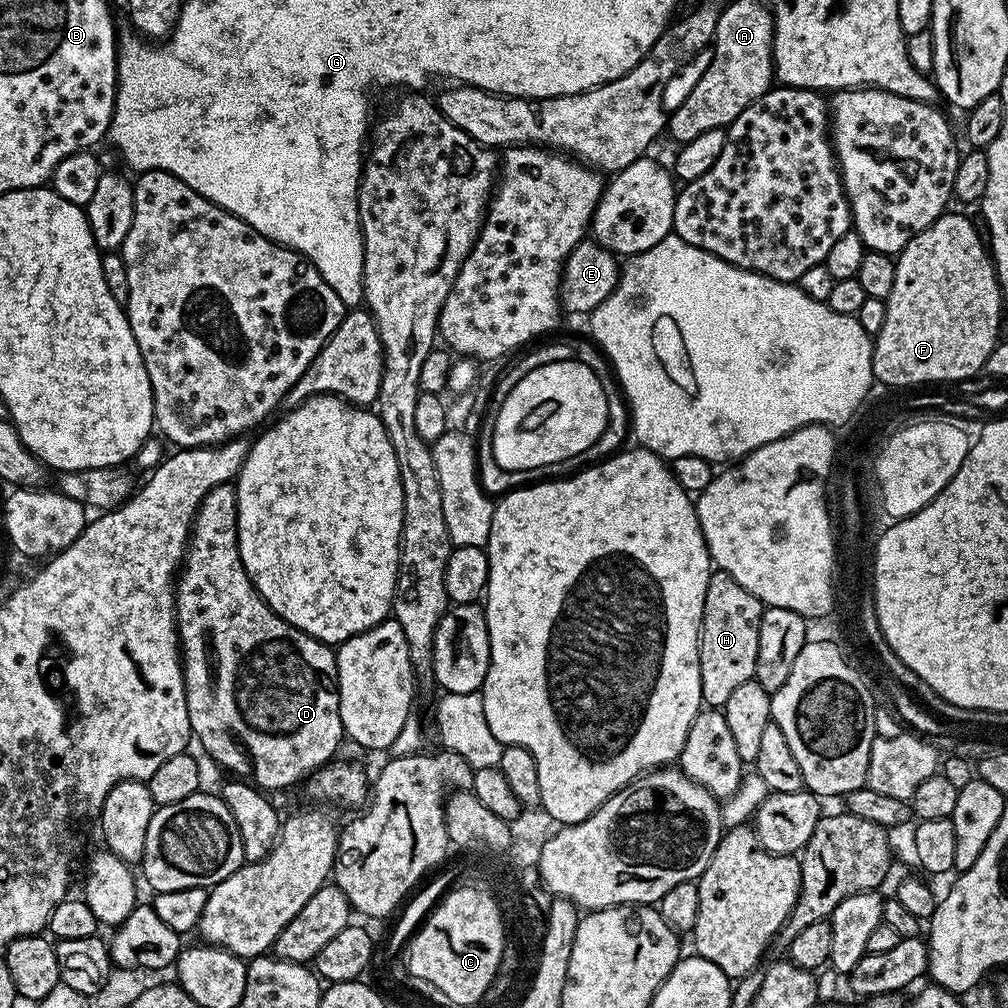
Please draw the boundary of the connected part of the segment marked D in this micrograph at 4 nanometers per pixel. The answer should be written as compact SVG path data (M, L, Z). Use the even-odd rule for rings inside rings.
M229 482L222 486L214 486L202 498L196 516L192 519L192 531L188 537L188 551L184 554L184 562L175 581L176 589L176 631L180 634L182 645L182 663L184 665L184 689L186 690L186 706L192 727L192 736L200 739L200 744L221 764L229 768L232 774L247 778L255 787L261 790L268 788L288 788L300 779L311 777L317 768L323 768L337 755L340 740L345 739L342 718L340 717L340 691L336 677L336 653L329 645L316 640L310 634L298 630L290 622L275 612L273 608L260 597L260 591L252 585L252 579L242 566L242 558L238 550L238 498L236 485Z

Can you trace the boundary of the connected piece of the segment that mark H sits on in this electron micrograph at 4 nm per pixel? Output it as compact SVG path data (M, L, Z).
M713 571L706 586L700 623L700 677L702 701L709 708L723 709L726 698L742 682L753 679L758 662L758 630L765 605L750 590L738 586L730 574Z

